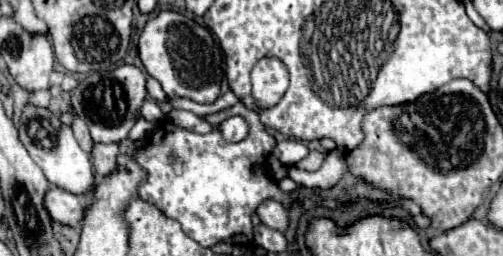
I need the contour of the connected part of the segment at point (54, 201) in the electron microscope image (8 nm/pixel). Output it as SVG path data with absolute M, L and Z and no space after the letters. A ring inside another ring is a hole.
M60 187L48 189L44 205L56 223L64 223L68 227L78 227L80 221L84 219L84 205L82 205L80 197L68 193Z

